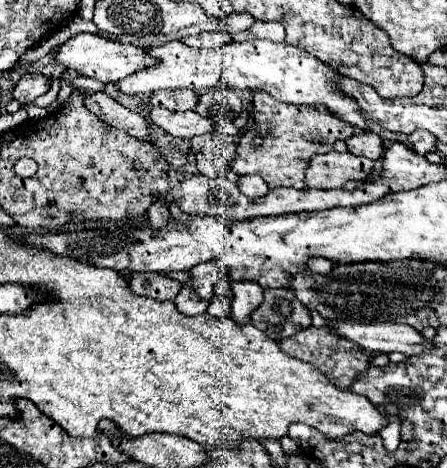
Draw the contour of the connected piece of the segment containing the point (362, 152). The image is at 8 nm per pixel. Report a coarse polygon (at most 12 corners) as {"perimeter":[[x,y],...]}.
{"perimeter":[[356,132],[346,140],[356,156],[380,160],[382,138],[374,132]]}

